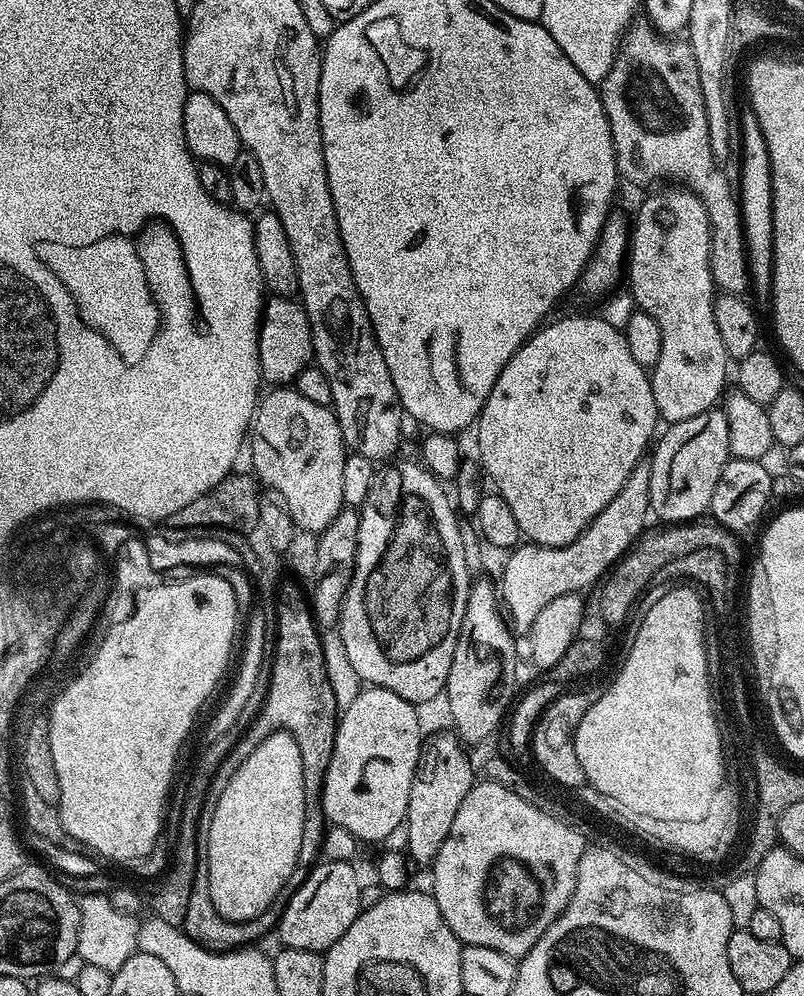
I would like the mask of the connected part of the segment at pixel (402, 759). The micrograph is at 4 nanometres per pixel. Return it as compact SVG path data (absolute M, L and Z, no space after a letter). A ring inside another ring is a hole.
M365 687L348 709L342 712L336 726L334 754L324 779L324 818L329 825L350 830L358 842L384 840L401 831L410 802L410 790L420 760L422 735L417 705L385 688Z

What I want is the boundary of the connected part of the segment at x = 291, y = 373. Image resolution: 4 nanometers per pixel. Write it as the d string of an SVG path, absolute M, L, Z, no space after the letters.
M273 295L265 303L258 338L258 362L263 383L268 386L291 385L313 363L312 327L299 299Z

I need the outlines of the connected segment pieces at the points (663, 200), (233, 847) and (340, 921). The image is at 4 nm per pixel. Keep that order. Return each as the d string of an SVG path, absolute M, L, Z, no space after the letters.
M664 186L661 188L664 188L661 192L652 192L641 202L640 209L636 212L636 221L634 219L631 221L630 243L626 257L626 284L628 280L629 286L627 285L627 287L630 289L630 293L635 300L635 307L641 312L650 314L650 318L654 318L654 322L658 322L658 326L662 330L662 354L658 354L658 362L650 369L650 379L652 381L652 389L654 390L654 406L656 407L657 417L665 425L669 425L686 422L686 418L695 418L696 415L715 408L721 403L722 397L726 392L724 383L730 380L730 357L726 346L720 344L722 337L719 336L718 326L714 322L714 302L718 295L718 289L712 283L712 271L710 270L712 227L710 226L710 218L706 214L706 206L702 206L702 202L698 197L686 188L679 186Z
M278 731L271 732L267 738L261 742L260 752L252 755L252 760L244 760L236 770L234 770L230 782L226 785L226 790L221 796L215 797L214 816L208 823L208 897L218 910L222 918L229 921L252 920L258 914L271 909L274 902L280 896L280 891L288 888L290 874L294 874L296 865L300 862L300 851L302 850L302 830L304 829L304 815L306 814L306 790L304 789L304 777L300 775L302 763L300 762L300 752L294 750L291 745L291 732Z
M324 860L309 871L306 882L302 882L302 886L294 889L291 893L292 897L288 900L288 905L279 913L279 923L274 932L275 935L280 935L279 943L283 947L323 954L328 951L330 946L334 946L334 942L338 942L338 938L342 938L342 934L346 934L346 930L350 930L350 922L354 922L354 918L358 918L358 914L362 910L360 880L356 877L356 872L352 867L353 865L349 862Z

